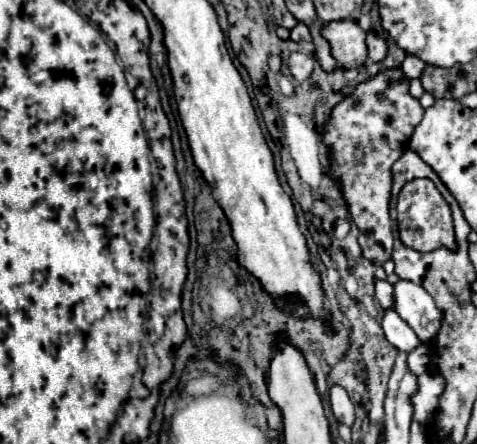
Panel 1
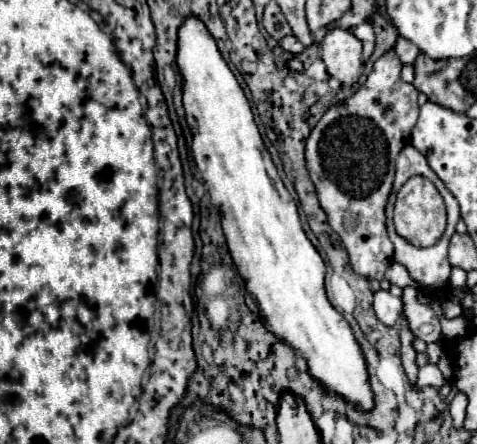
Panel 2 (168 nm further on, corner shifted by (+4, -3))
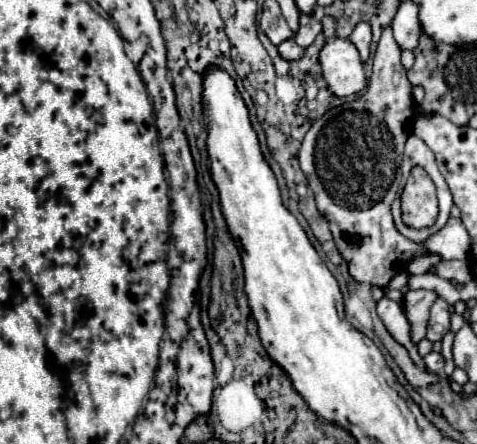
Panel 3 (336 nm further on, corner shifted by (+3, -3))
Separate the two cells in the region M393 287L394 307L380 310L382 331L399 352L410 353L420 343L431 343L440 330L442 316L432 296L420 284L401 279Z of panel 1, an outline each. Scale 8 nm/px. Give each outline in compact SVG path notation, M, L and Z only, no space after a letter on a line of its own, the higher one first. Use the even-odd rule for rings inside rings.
M398 280L393 287L393 310L410 325L421 343L430 344L438 334L442 320L432 296L420 284L410 280Z
M393 308L380 310L382 331L385 338L399 352L410 353L420 346L421 340Z

